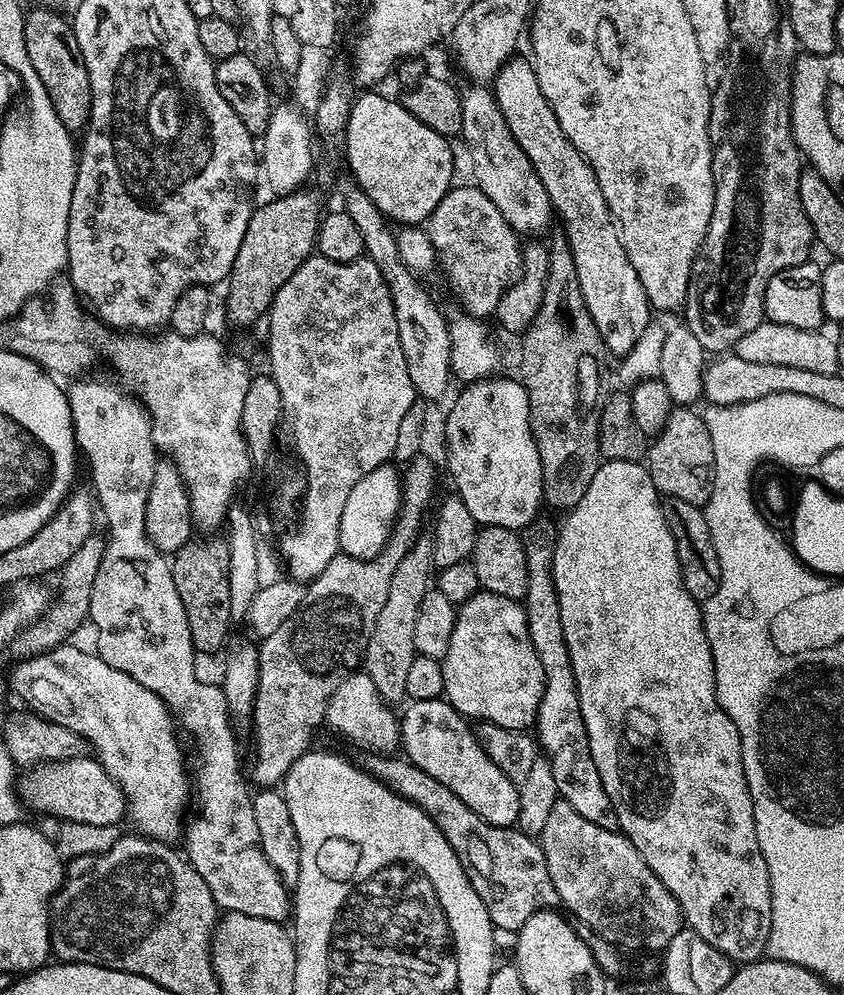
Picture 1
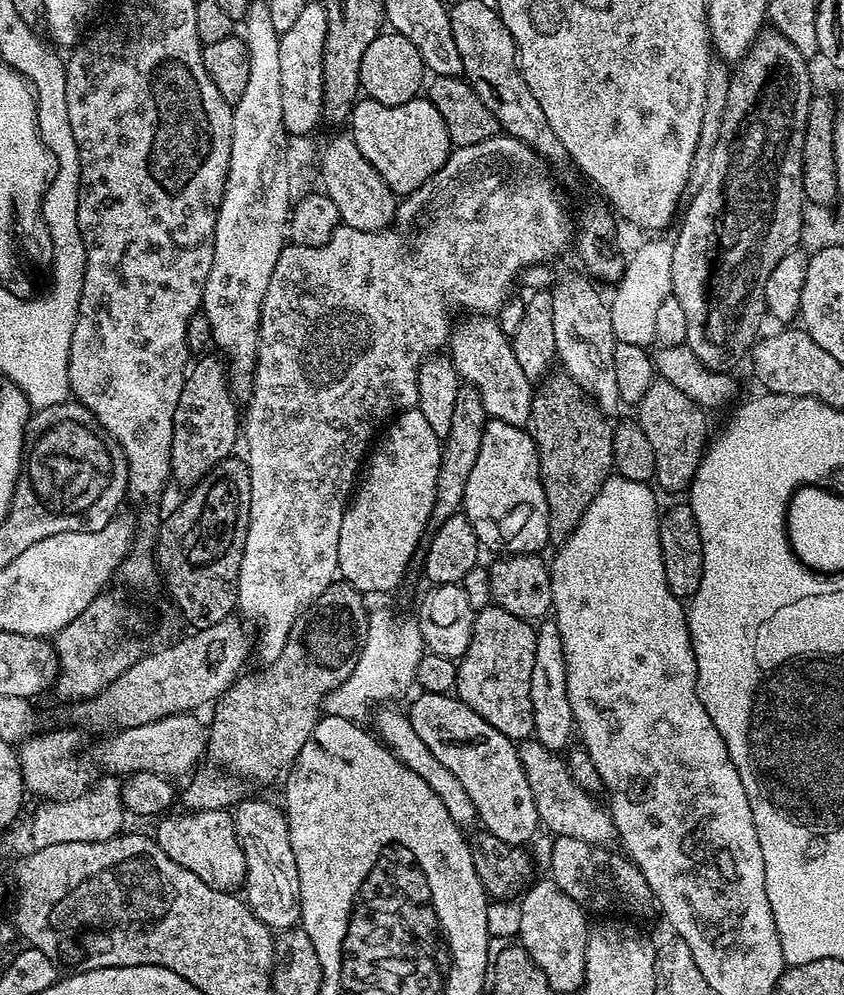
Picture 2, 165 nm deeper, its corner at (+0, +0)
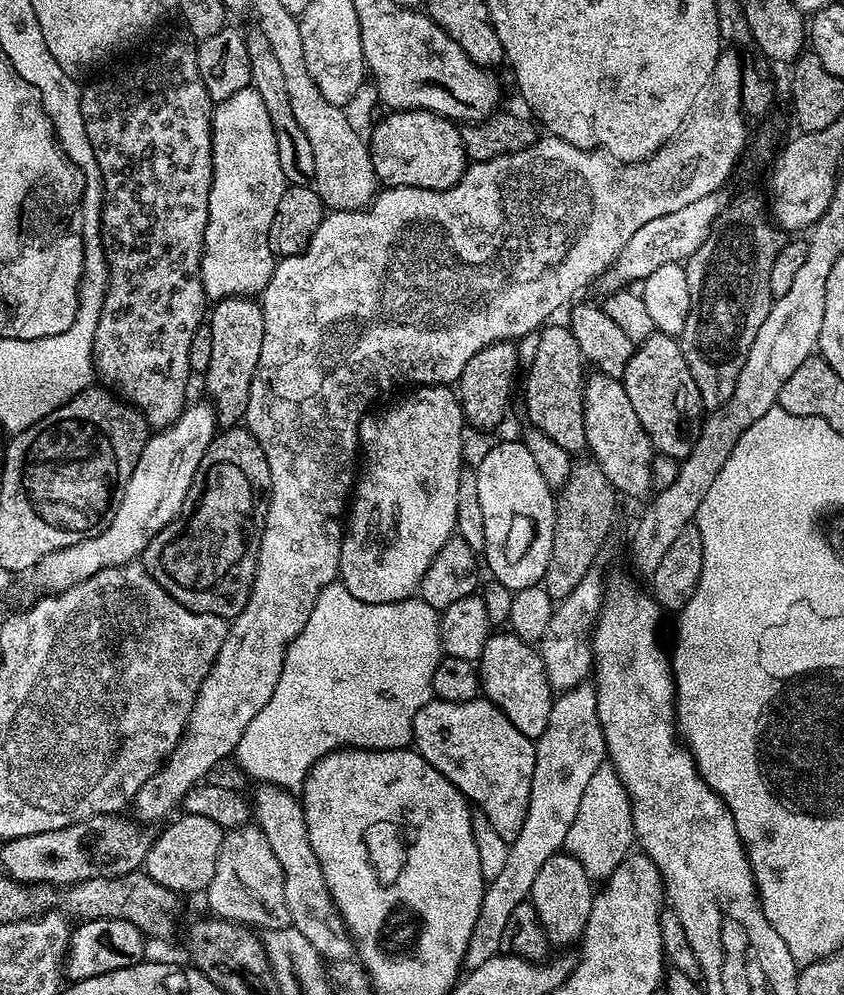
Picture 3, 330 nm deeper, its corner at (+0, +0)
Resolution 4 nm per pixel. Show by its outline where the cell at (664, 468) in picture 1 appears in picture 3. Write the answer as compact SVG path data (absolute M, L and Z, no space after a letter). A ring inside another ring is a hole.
M652 331L644 341L635 345L632 357L626 362L622 383L626 390L626 398L630 398L630 406L634 406L634 414L638 414L638 422L642 422L642 430L646 430L653 449L659 455L669 456L677 462L688 457L694 433L702 420L702 401L698 382L694 382L694 374L690 374L690 366L686 366L679 339L664 332Z

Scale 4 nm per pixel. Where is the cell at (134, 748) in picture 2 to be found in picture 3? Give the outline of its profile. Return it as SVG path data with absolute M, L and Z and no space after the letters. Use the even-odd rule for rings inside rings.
M261 783L257 788L260 789L250 796L254 805L254 820L266 834L270 850L274 850L274 858L278 858L278 866L282 866L291 927L296 928L298 934L303 934L325 961L353 959L352 935L348 933L348 927L332 901L326 878L322 874L322 866L318 866L318 854L314 854L314 846L310 846L303 803L297 797L295 800L292 797L295 795L289 789L280 788L277 784Z

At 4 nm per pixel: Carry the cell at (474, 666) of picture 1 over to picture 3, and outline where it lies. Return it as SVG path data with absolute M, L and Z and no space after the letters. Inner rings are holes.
M496 630L489 635L486 646L482 646L478 671L483 695L500 708L502 714L506 714L506 718L526 734L526 738L534 742L539 740L550 722L554 699L539 651L511 630Z

